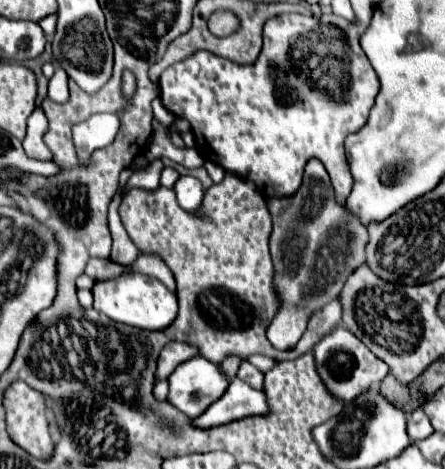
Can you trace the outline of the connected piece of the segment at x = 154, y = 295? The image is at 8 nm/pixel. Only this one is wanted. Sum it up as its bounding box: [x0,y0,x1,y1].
[93,274,177,330]

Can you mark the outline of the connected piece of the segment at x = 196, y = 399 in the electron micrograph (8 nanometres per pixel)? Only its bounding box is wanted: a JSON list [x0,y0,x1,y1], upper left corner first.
[167,356,231,418]

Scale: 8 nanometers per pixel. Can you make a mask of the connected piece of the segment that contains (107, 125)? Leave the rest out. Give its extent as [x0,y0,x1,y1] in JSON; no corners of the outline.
[75,114,119,166]

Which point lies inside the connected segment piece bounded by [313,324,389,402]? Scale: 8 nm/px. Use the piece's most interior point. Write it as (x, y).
(345, 364)

